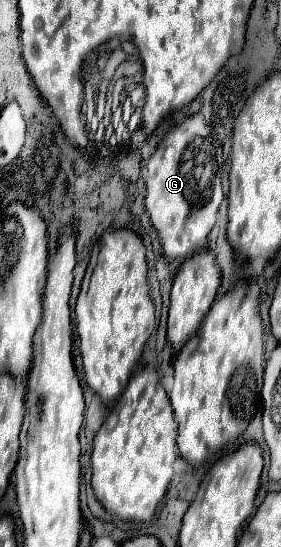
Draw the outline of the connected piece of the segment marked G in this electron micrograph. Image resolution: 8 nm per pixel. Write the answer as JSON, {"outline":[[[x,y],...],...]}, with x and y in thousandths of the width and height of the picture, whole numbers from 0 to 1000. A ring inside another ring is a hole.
{"outline":[[[712,207],[676,210],[562,261],[527,294],[520,386],[569,430],[577,463],[598,477],[655,477],[698,463],[705,452],[719,455],[769,408],[790,367],[790,265],[776,254],[747,258],[747,247],[754,236]]]}

